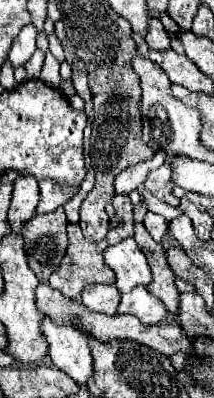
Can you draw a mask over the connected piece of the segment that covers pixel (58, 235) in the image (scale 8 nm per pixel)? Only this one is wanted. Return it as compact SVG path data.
M58 208L52 214L36 214L22 228L28 264L40 282L46 282L64 258L68 246L66 224L64 208Z

